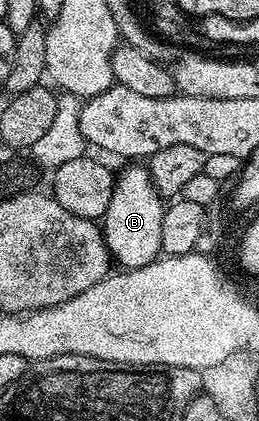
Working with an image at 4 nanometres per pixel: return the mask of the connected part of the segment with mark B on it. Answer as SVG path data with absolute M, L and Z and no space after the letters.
M146 167L127 168L115 178L113 198L109 198L109 210L105 210L101 221L103 241L111 251L111 259L120 269L140 268L149 266L149 262L159 259L163 247L161 246L161 218L165 207L164 197L160 196L157 186L153 186L151 174Z

